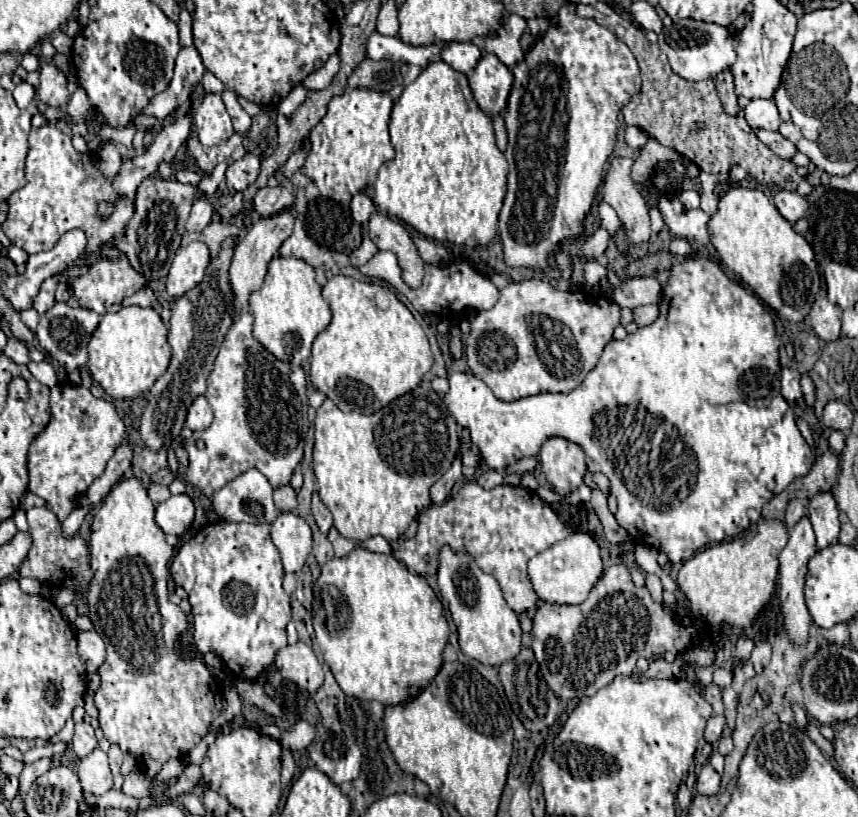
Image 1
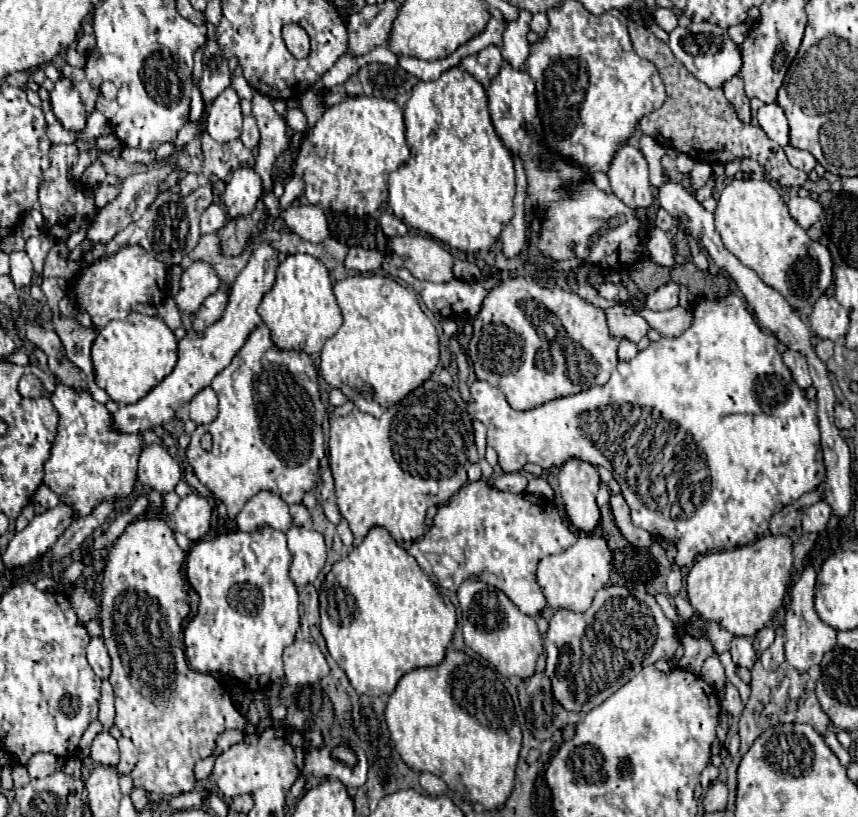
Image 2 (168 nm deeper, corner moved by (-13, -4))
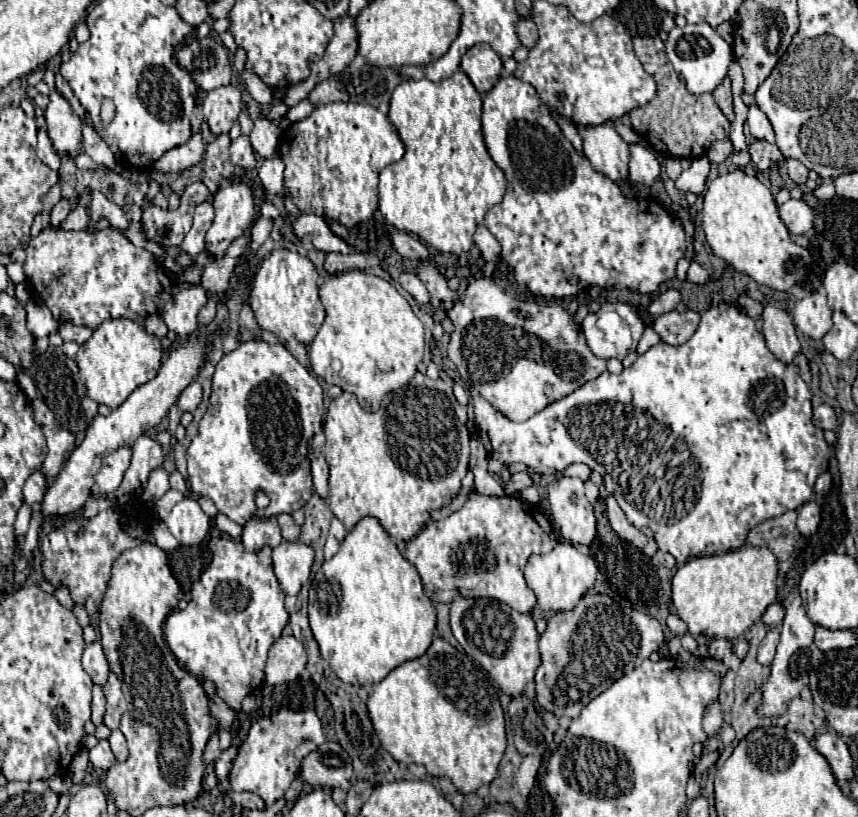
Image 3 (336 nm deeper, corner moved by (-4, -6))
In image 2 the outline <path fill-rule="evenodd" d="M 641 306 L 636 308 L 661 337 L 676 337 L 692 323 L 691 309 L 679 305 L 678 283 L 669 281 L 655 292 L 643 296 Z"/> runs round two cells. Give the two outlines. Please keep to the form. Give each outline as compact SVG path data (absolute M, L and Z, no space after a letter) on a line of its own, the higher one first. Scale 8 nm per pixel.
M669 281L664 286L660 286L655 292L643 296L641 306L653 311L670 310L679 306L678 283Z
M640 306L636 308L639 316L644 318L648 325L651 325L661 337L676 337L692 323L691 309L676 306L670 310L653 311Z

